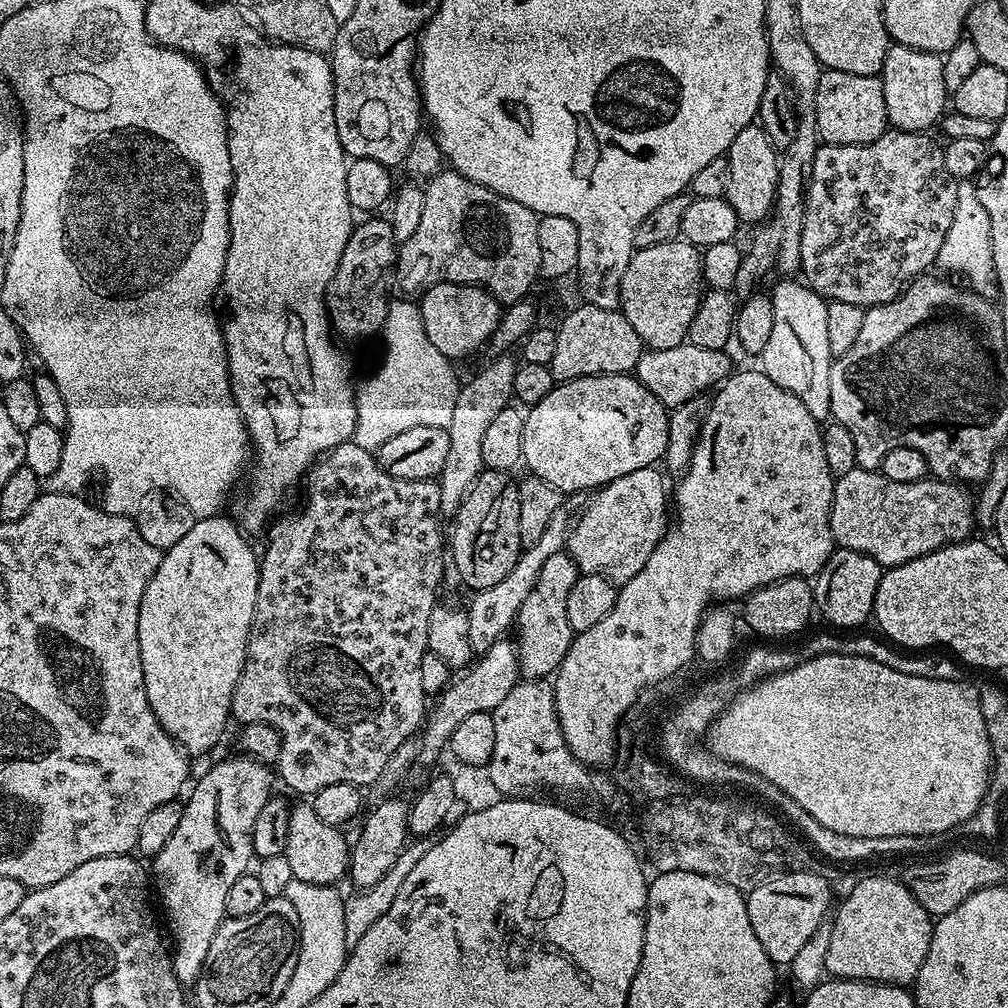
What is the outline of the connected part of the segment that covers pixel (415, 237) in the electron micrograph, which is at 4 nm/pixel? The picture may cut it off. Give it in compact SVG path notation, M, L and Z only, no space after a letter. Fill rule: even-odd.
M440 170L424 188L426 206L418 230L399 245L394 280L400 283L405 297L416 298L439 284L474 284L486 288L501 305L509 306L529 295L532 283L540 276L542 250L538 246L540 221L522 202L502 198L494 190L466 178L455 170Z

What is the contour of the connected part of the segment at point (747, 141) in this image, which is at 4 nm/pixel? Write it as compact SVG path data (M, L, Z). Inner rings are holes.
M756 122L747 124L738 130L738 134L734 134L734 142L730 142L726 155L730 162L730 186L726 197L729 206L740 219L741 225L756 226L767 221L776 202L780 156L766 136L766 130Z

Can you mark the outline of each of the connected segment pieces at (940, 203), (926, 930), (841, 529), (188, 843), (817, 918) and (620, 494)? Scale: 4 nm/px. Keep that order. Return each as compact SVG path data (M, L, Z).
M889 130L869 144L825 144L821 143L814 154L812 173L808 179L808 191L804 197L804 221L802 222L802 238L800 239L800 272L809 288L824 297L825 300L838 302L854 302L854 306L862 306L865 310L875 304L890 302L900 295L917 276L923 276L928 267L936 264L938 250L942 250L942 242L946 239L946 230L950 230L950 222L954 222L954 206L958 202L956 193L957 180L946 170L943 147L931 140L931 135L923 132L898 132Z
M864 876L838 908L839 904L830 920L833 929L826 953L827 975L837 980L915 985L918 970L926 962L926 950L930 950L934 917L914 898L907 883L892 876Z
M857 466L850 474L835 477L832 486L830 530L839 547L870 554L887 570L930 554L948 544L959 544L969 539L974 529L974 496L963 483L943 478L925 478L918 482L890 482L879 470Z
M235 755L218 761L197 782L188 800L183 801L182 822L178 822L170 842L151 861L154 888L160 891L168 915L172 969L184 986L195 985L199 978L206 962L206 950L210 950L218 926L226 919L226 893L253 863L254 822L258 822L262 806L266 806L274 792L274 772L267 763L253 756Z
M784 872L781 876L771 876L766 882L750 889L746 899L754 935L758 937L758 942L762 942L762 950L766 950L772 963L777 966L792 963L798 950L829 919L833 907L832 888L820 872Z
M653 466L634 470L634 474L626 474L622 478L614 478L614 482L605 484L595 493L592 501L583 505L582 511L575 517L568 533L566 551L576 564L577 573L586 576L601 576L617 586L630 582L642 566L646 566L646 558L654 554L658 542L670 523L670 496L664 493L665 473Z

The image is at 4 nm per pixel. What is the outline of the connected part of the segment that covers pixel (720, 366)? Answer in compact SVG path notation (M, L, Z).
M690 343L670 346L666 350L648 348L638 358L634 369L636 379L662 402L669 410L676 409L686 402L704 394L704 391L715 389L717 385L728 379L734 371L732 360L727 351L702 350L702 346Z

